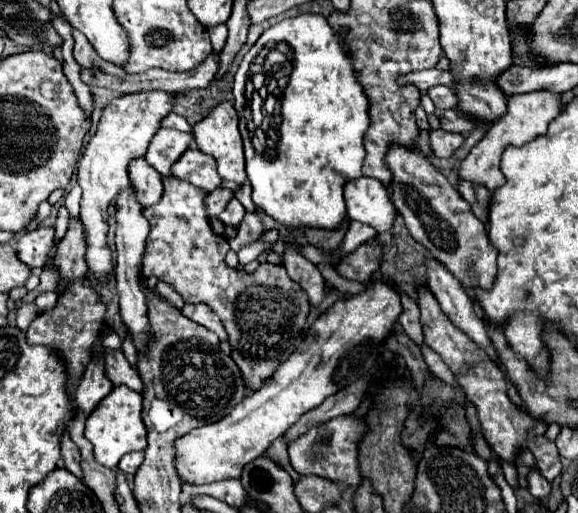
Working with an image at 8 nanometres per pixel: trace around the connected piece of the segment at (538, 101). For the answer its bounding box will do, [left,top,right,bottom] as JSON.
[460,91,560,191]

